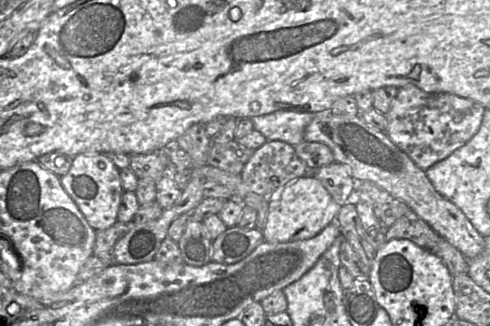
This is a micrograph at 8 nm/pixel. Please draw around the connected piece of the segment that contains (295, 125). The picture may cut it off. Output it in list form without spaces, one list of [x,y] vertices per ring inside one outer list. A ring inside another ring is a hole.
[[[279,110],[250,118],[254,129],[268,141],[283,141],[293,147],[304,141],[304,131],[316,113]]]

